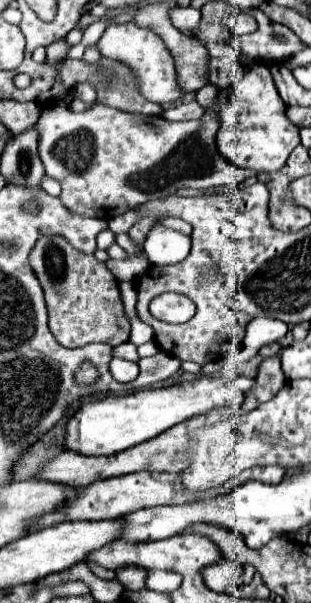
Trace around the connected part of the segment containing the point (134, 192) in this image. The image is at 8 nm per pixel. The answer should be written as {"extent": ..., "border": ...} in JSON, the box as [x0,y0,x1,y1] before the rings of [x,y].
{"extent":[39,85,255,219],"border":[[[215,85],[203,89],[205,115],[197,121],[173,123],[155,115],[125,113],[103,103],[73,113],[67,107],[45,109],[39,117],[39,155],[45,173],[61,183],[63,205],[83,217],[113,219],[139,207],[151,199],[165,199],[183,187],[211,189],[211,187],[239,187],[241,181],[255,175],[241,171],[225,159],[215,145],[219,127],[213,113],[213,99],[217,97]]]}

